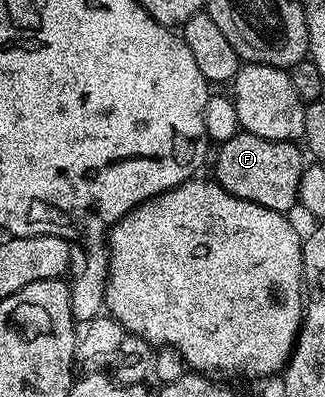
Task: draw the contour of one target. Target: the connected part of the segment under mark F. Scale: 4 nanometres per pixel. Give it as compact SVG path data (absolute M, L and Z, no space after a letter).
M239 133L232 136L227 143L221 144L217 150L212 175L228 193L244 201L264 205L264 209L283 213L290 213L294 206L299 206L304 151L297 142Z

